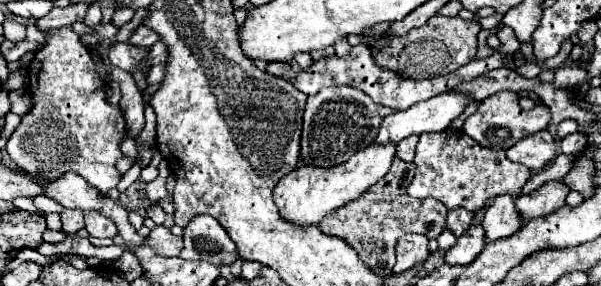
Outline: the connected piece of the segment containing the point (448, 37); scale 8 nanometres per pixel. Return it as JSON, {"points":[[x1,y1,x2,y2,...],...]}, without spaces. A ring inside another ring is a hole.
{"points":[[432,17,420,29,410,31,404,37,388,37,378,39,370,51,374,63,382,69,390,69,406,79,428,79,444,73,452,73,452,69,470,63,476,55,476,35,480,25,476,21,464,21,460,17]]}

